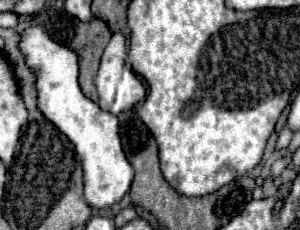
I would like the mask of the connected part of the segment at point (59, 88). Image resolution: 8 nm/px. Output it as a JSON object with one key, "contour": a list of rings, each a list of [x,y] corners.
{"contour":[[[32,26],[22,34],[22,42],[20,42],[20,50],[26,56],[26,62],[30,68],[34,68],[38,72],[38,108],[40,112],[64,134],[68,136],[68,140],[74,144],[80,160],[82,160],[82,168],[84,168],[84,200],[90,208],[96,210],[104,210],[104,208],[112,208],[114,204],[118,204],[124,194],[130,190],[132,178],[134,178],[134,170],[130,166],[130,162],[126,160],[126,154],[122,150],[120,144],[120,136],[118,136],[118,118],[110,112],[104,112],[96,102],[92,102],[90,98],[86,98],[78,86],[78,56],[66,48],[56,44],[42,26]]]}

